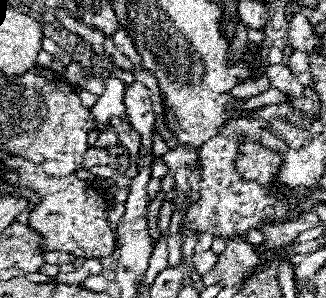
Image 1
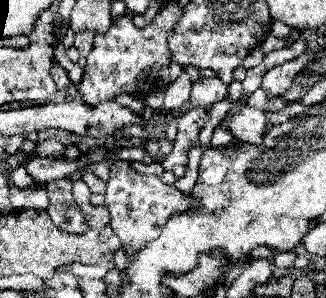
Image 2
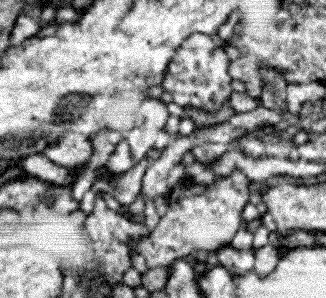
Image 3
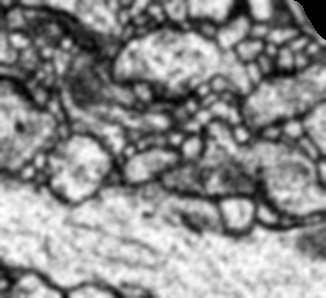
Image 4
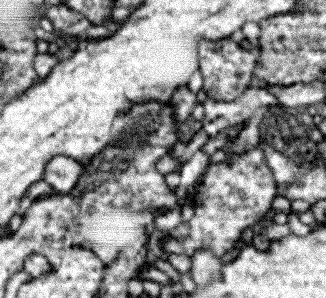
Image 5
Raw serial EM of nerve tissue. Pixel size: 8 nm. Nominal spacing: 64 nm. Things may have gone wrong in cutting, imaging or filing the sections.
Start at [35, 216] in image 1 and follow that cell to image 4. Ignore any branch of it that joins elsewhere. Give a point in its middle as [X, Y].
[174, 61]

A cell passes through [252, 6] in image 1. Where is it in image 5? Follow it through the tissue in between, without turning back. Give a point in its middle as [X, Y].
[43, 63]

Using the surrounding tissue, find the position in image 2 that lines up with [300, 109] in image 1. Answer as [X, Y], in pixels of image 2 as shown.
[230, 283]

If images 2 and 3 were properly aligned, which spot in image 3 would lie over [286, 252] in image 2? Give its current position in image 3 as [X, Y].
[50, 23]

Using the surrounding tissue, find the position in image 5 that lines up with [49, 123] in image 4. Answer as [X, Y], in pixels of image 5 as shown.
[273, 78]

